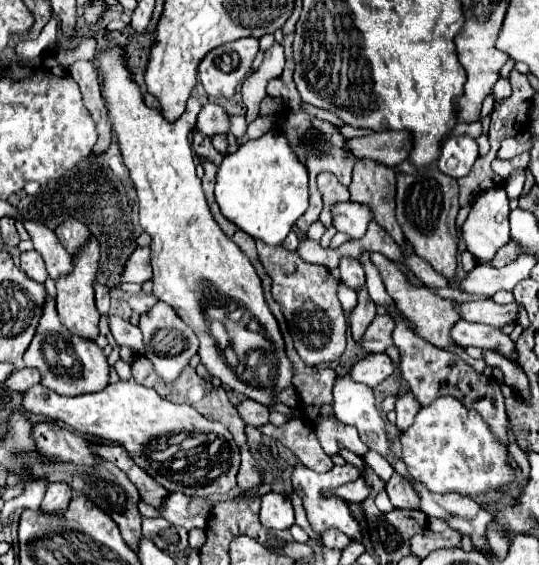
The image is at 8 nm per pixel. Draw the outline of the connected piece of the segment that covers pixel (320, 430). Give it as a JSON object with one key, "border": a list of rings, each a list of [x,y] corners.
{"border":[[[322,417],[320,421],[322,421],[322,425],[318,423],[318,425],[314,425],[312,429],[314,429],[314,433],[318,435],[318,441],[320,441],[322,449],[324,449],[328,455],[338,455],[338,453],[340,453],[338,443],[344,443],[346,449],[354,451],[354,453],[360,455],[360,457],[368,451],[368,447],[360,441],[356,429],[350,429],[350,427],[342,425],[340,421],[336,421],[336,419],[332,421],[332,419],[328,419],[328,417]]]}

